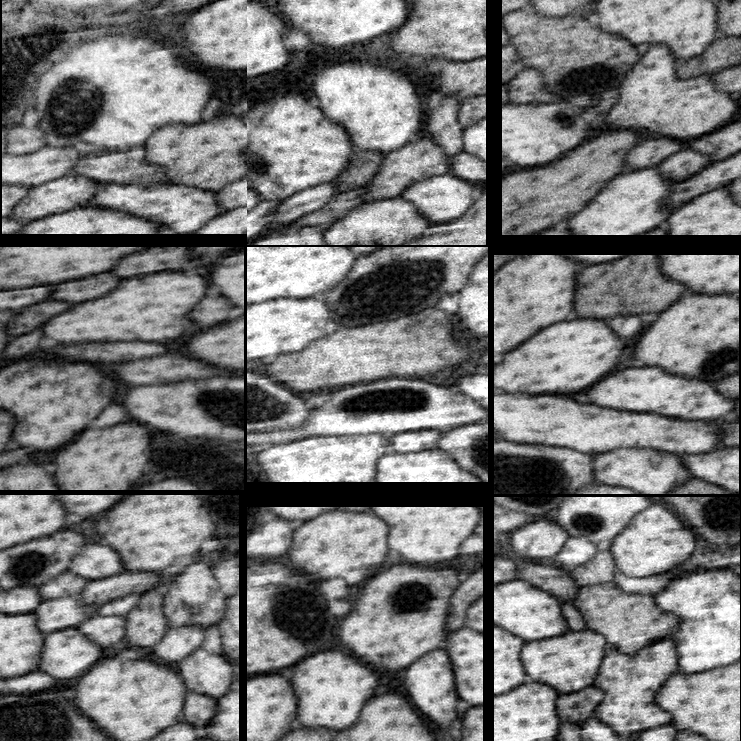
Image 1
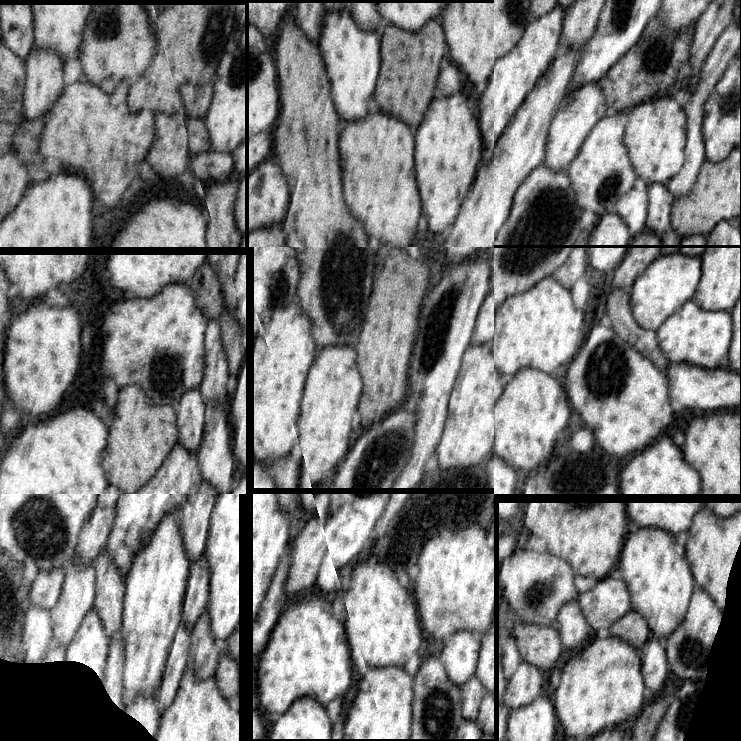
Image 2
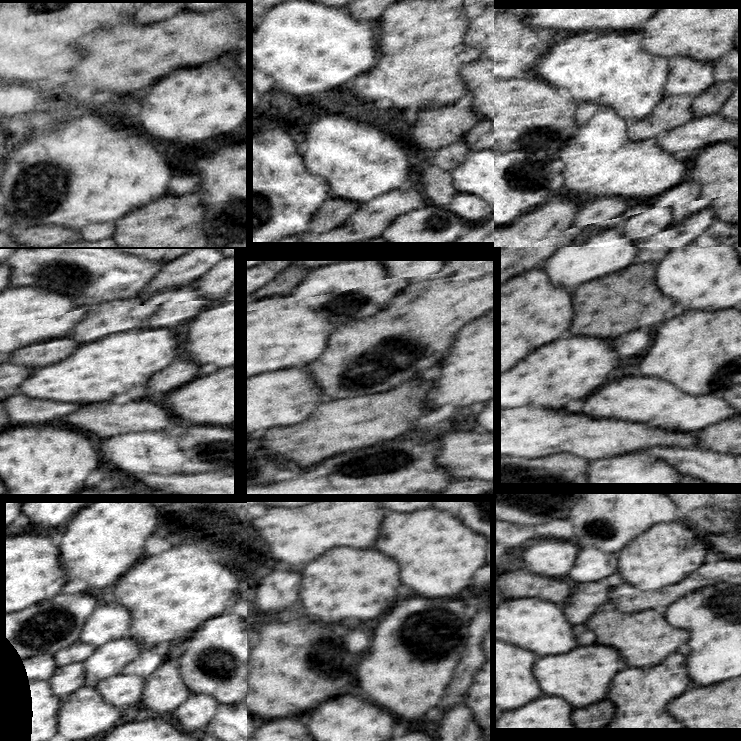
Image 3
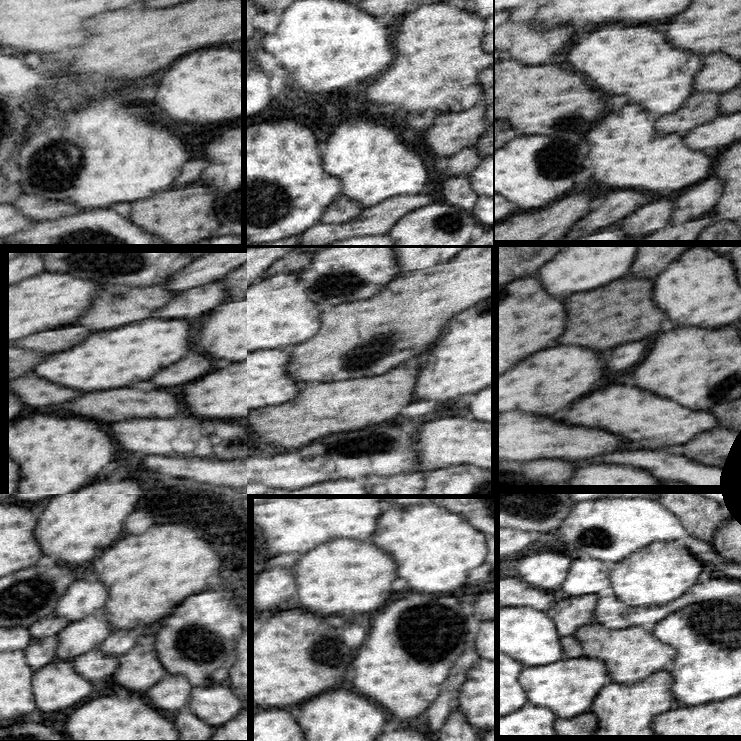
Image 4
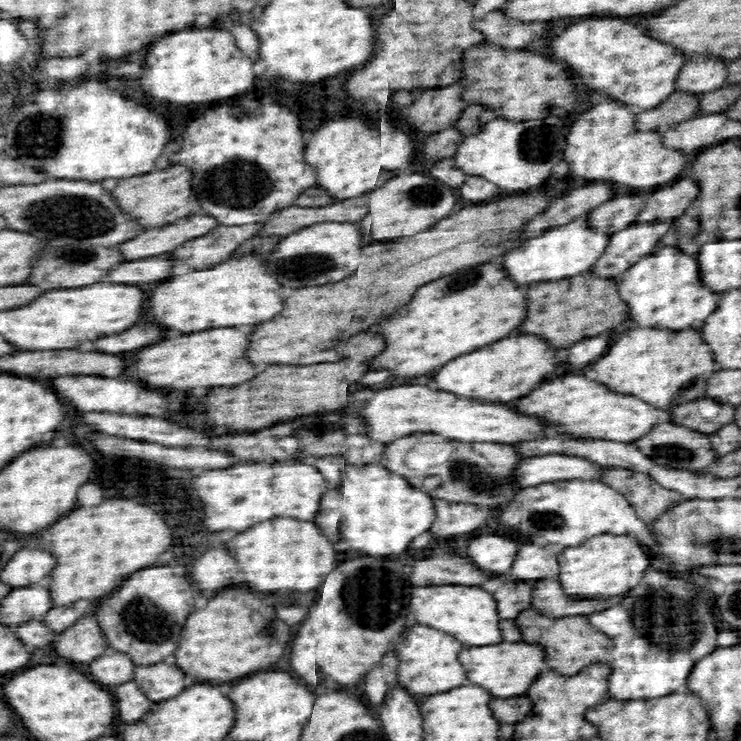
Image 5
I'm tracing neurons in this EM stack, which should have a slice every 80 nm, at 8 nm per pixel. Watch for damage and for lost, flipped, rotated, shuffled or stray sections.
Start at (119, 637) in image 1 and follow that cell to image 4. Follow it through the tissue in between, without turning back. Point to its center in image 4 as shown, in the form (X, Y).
(95, 664)

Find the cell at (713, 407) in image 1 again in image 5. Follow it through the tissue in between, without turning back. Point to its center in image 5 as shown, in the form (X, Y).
(575, 406)

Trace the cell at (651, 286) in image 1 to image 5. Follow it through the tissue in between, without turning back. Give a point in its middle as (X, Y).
(565, 312)

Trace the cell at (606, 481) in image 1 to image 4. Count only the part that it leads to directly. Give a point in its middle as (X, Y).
(594, 480)

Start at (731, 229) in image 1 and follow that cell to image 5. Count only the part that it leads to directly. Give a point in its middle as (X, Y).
(664, 289)

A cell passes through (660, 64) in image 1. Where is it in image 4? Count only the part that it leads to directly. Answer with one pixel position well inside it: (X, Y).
(625, 150)

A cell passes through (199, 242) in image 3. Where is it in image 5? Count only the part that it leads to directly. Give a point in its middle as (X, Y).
(158, 199)

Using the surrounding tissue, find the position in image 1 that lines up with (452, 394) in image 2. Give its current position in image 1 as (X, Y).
(320, 439)

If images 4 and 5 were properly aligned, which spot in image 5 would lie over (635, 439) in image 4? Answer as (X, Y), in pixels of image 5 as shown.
(597, 430)

